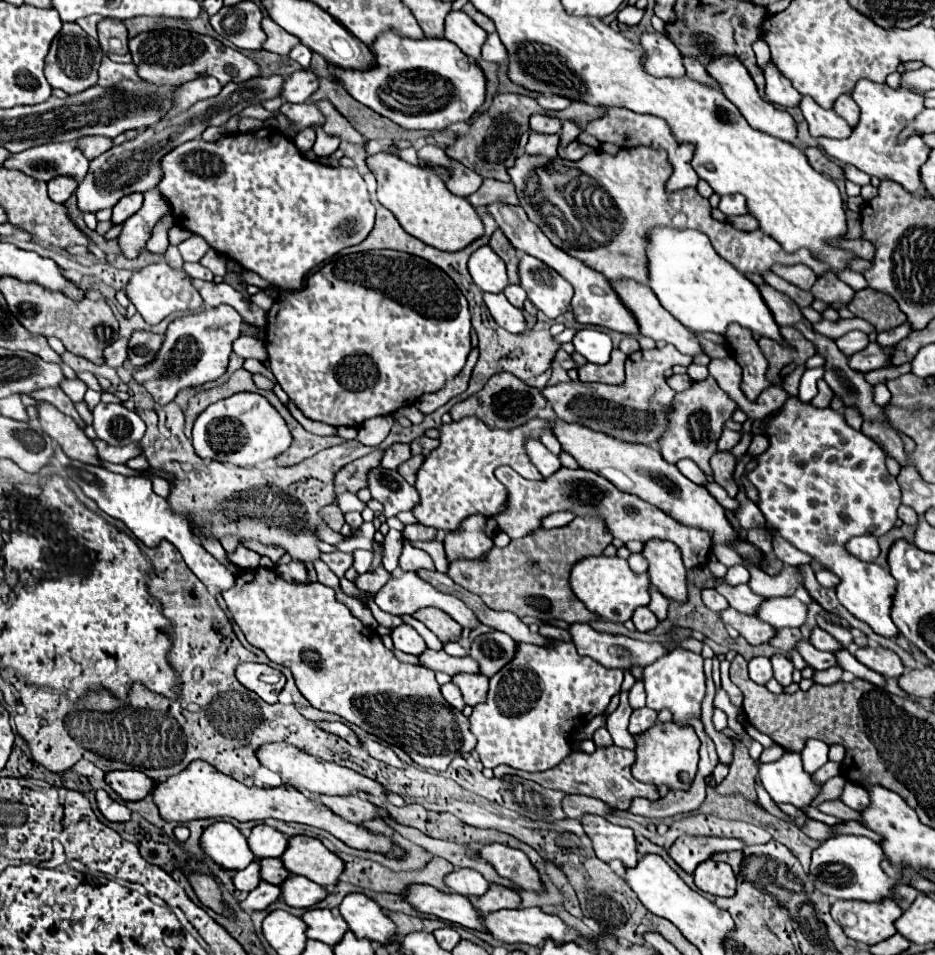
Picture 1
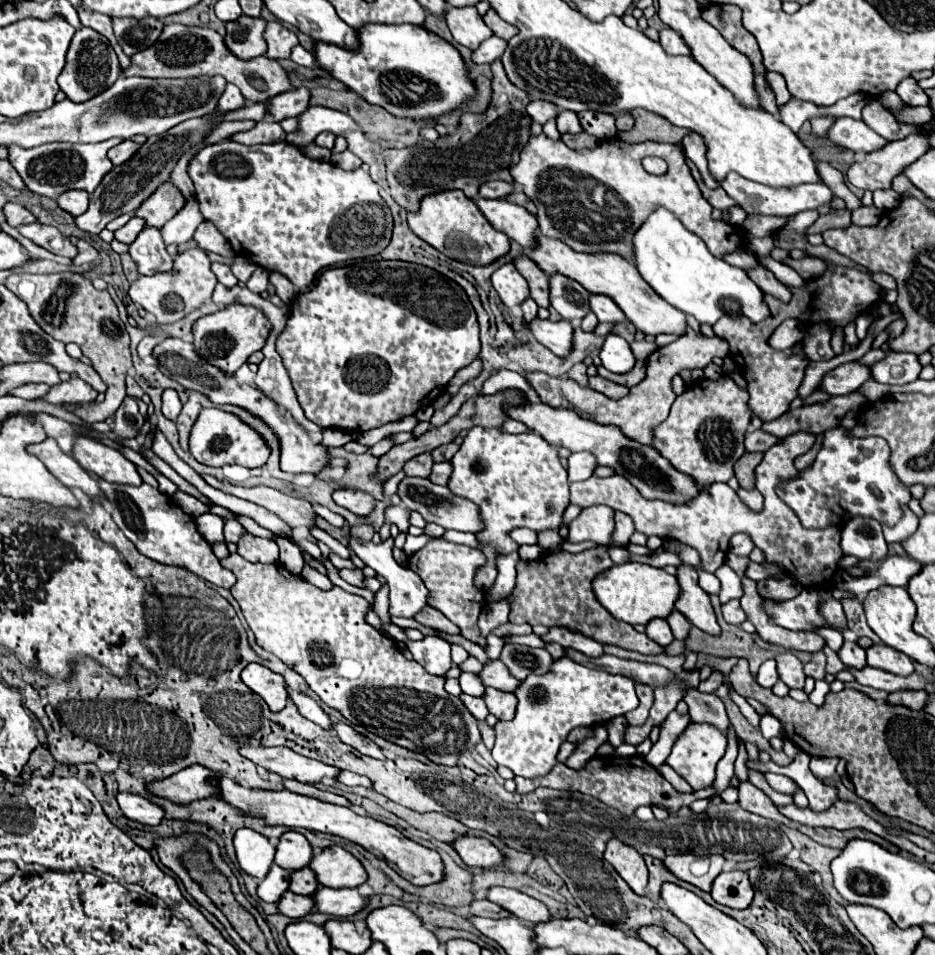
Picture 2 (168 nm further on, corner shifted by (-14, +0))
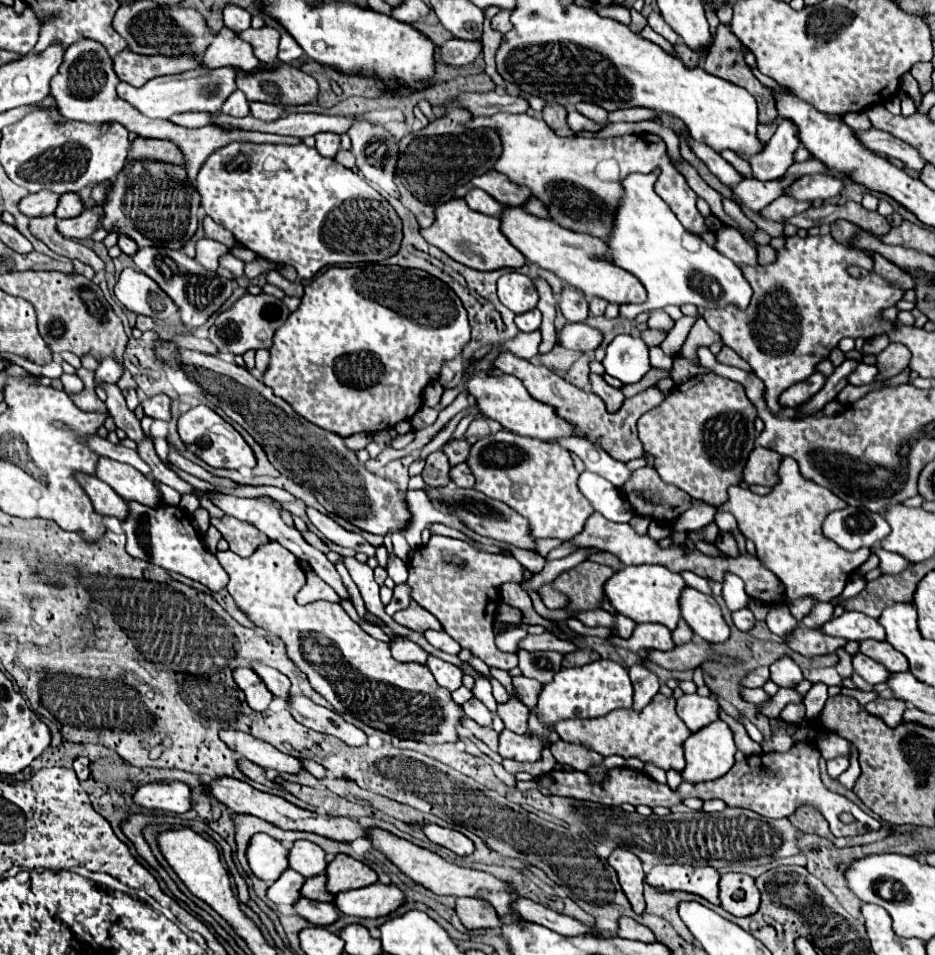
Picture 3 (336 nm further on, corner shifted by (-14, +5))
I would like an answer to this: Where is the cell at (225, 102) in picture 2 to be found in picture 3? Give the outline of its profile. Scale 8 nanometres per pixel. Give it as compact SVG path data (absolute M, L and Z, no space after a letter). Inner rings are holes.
M235 91L225 103L223 103L223 113L231 117L247 117L249 115L249 103L241 91Z

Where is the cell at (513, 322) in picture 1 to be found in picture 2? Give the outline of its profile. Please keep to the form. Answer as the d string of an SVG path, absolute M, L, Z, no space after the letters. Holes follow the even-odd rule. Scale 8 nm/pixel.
M539 316L531 322L523 320L523 326L535 336L537 342L547 346L553 354L557 356L567 356L571 350L571 334L573 326L565 320L561 322L551 322L551 320L541 320Z

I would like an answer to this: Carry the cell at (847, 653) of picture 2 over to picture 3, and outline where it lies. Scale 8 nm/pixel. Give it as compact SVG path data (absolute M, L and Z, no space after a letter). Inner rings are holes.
M859 653L853 657L853 669L855 669L855 673L859 673L867 683L873 683L873 685L885 683L885 681L891 677L891 673L889 673L883 665L879 665L879 663L875 663L873 659L867 659L865 655L859 655Z

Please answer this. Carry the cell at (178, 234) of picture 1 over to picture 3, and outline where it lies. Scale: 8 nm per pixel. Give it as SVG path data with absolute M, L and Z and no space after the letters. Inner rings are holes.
M205 217L203 227L205 227L205 235L207 235L207 237L219 239L219 241L223 241L223 245L227 245L227 247L235 247L235 237L233 237L233 233L227 231L223 225L215 223L211 217Z

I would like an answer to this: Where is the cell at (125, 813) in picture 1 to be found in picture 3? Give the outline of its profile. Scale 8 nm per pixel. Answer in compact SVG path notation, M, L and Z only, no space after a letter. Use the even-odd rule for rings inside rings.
M183 781L149 783L137 789L135 801L147 809L163 809L171 813L187 813L191 809L191 787Z

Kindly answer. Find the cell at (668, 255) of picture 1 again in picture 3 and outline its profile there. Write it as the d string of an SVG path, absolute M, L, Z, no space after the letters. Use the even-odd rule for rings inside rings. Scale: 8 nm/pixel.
M631 173L623 185L623 195L615 209L615 221L609 231L607 253L599 259L621 267L635 275L647 289L647 301L643 305L621 305L621 315L635 319L643 311L663 309L665 305L691 303L695 307L727 307L735 303L739 309L751 301L751 285L743 279L739 267L707 245L701 237L689 233L673 211L653 191L655 175Z

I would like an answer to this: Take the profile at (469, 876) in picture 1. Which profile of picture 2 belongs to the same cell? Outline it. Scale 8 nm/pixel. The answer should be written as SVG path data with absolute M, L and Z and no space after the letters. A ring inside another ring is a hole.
M491 886L491 888L487 888L487 900L501 904L505 910L513 912L519 918L529 920L531 924L537 924L537 922L551 918L547 906L543 902L539 902L539 900L519 892L519 890L513 890L513 888Z

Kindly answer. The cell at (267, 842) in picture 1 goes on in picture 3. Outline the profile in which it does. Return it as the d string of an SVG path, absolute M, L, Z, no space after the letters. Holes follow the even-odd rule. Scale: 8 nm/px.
M295 841L289 853L289 863L291 863L291 869L301 873L305 879L325 873L325 867L327 867L325 851L311 841Z

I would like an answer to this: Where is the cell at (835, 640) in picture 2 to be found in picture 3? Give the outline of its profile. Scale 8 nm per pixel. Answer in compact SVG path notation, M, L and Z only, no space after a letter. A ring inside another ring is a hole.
M839 649L837 651L837 655L839 655L839 665L835 667L837 669L837 673L843 677L843 679L851 679L851 675L853 675L853 667L851 667L851 655L847 655L845 653L845 649Z

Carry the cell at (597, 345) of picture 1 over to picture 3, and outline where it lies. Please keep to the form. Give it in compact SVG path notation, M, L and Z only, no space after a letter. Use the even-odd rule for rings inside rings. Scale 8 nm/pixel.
M617 335L607 347L603 365L607 375L621 383L637 383L651 369L649 347L639 335Z

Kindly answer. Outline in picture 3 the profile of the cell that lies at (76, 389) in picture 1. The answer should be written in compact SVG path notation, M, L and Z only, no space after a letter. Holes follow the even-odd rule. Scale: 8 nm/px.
M61 375L61 383L65 387L67 393L79 393L83 391L83 381L77 377L77 375Z

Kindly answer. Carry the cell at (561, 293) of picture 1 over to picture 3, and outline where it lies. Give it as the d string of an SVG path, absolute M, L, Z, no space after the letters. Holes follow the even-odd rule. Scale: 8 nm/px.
M573 287L563 289L559 307L561 307L561 311L569 323L583 323L589 315L589 303L587 303L585 295Z

